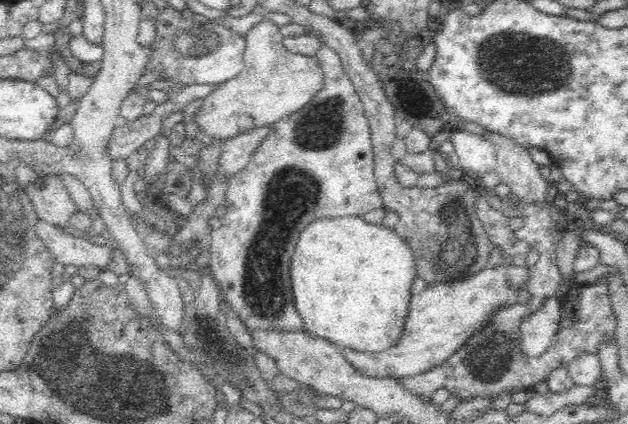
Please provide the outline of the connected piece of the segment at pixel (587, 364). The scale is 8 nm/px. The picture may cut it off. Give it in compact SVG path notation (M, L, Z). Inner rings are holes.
M579 354L571 362L567 362L565 370L569 372L573 386L601 386L603 382L603 364L599 354Z

